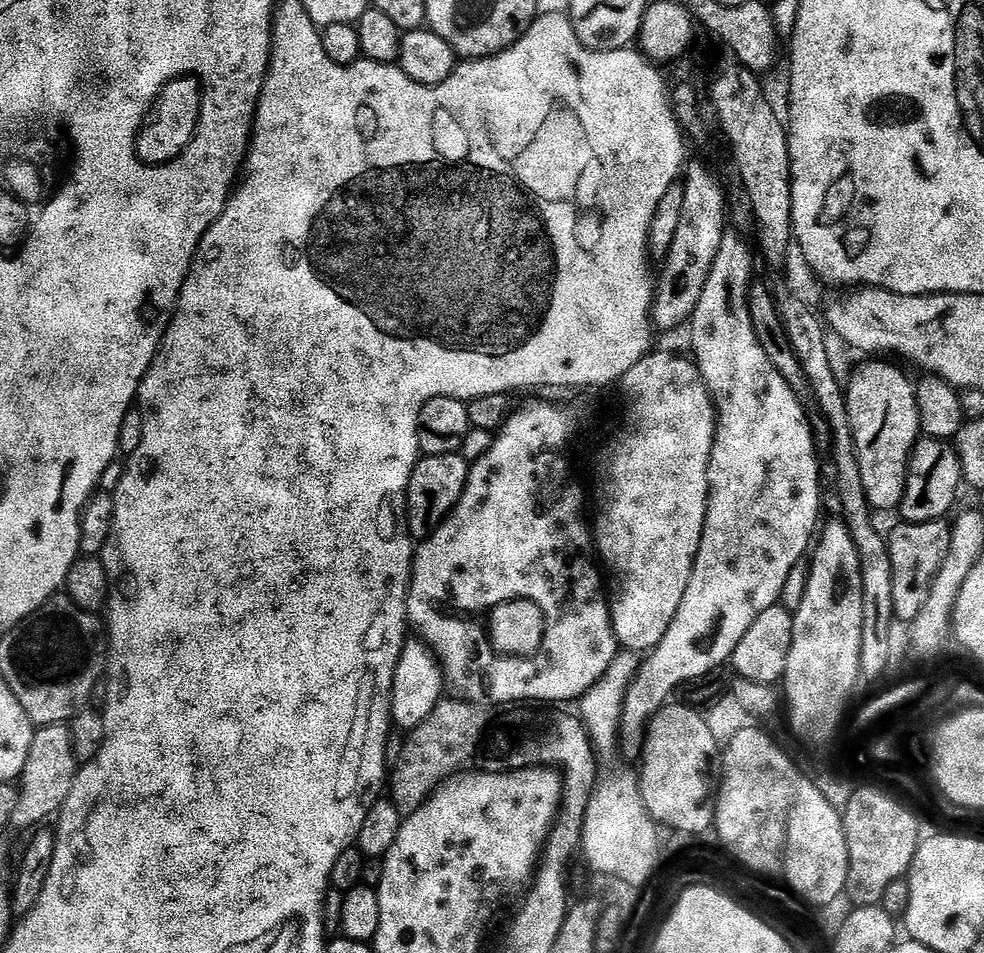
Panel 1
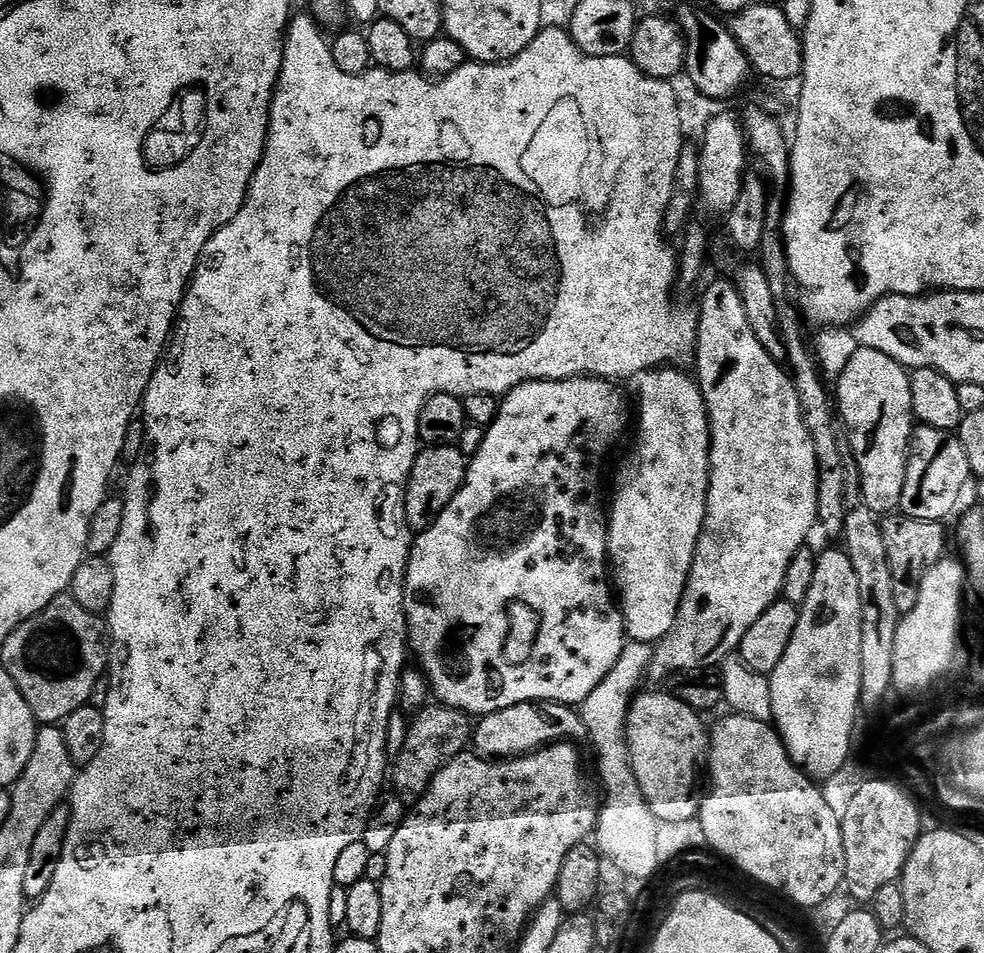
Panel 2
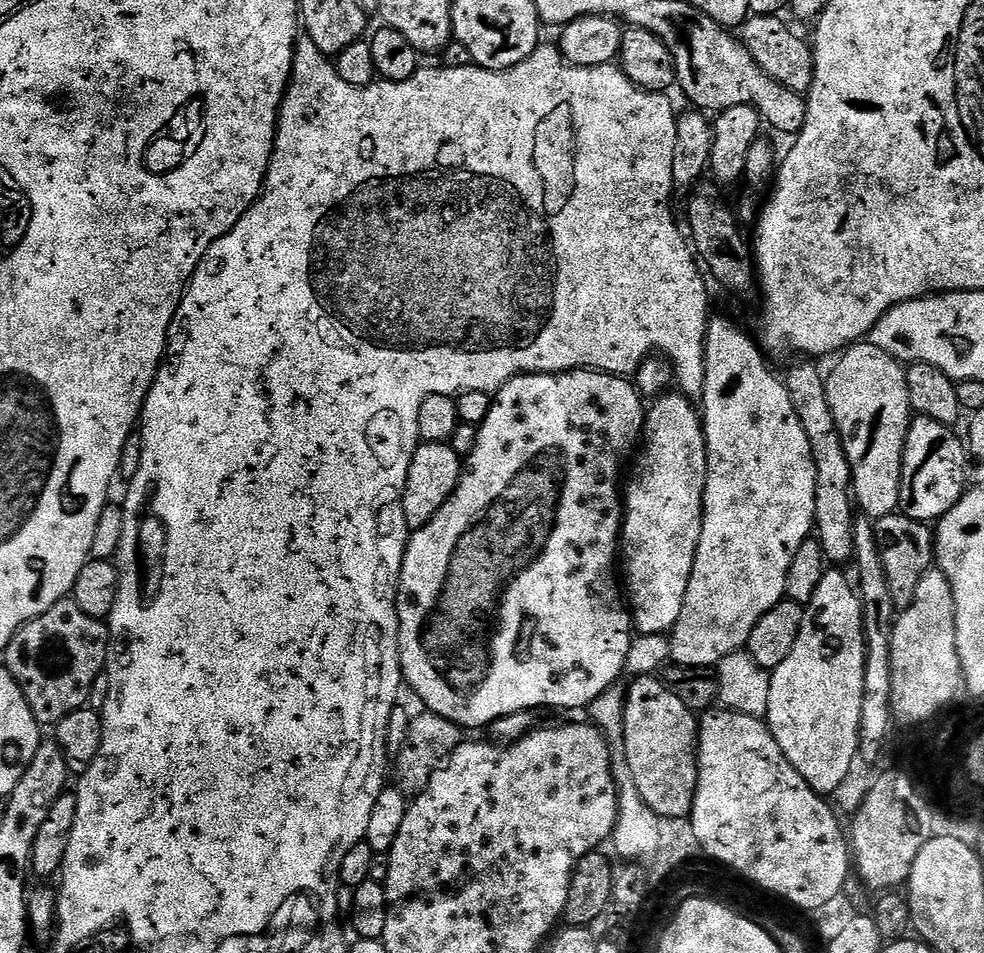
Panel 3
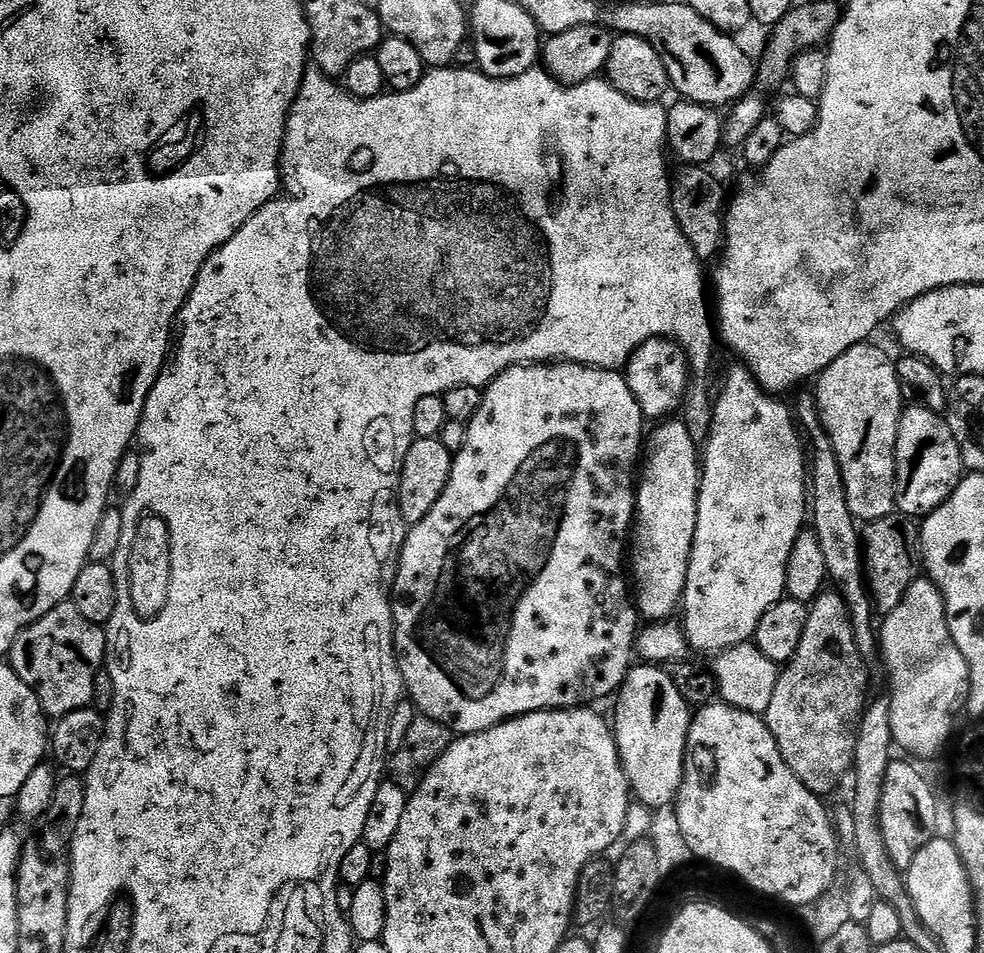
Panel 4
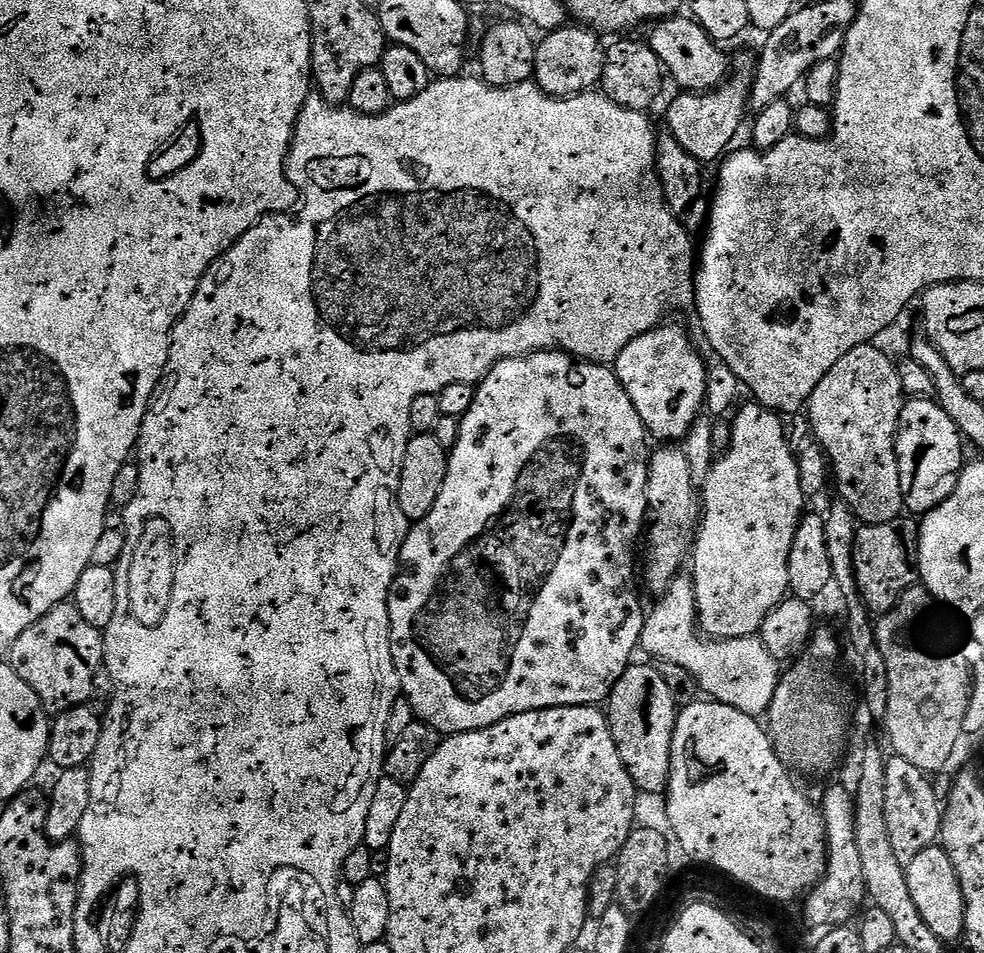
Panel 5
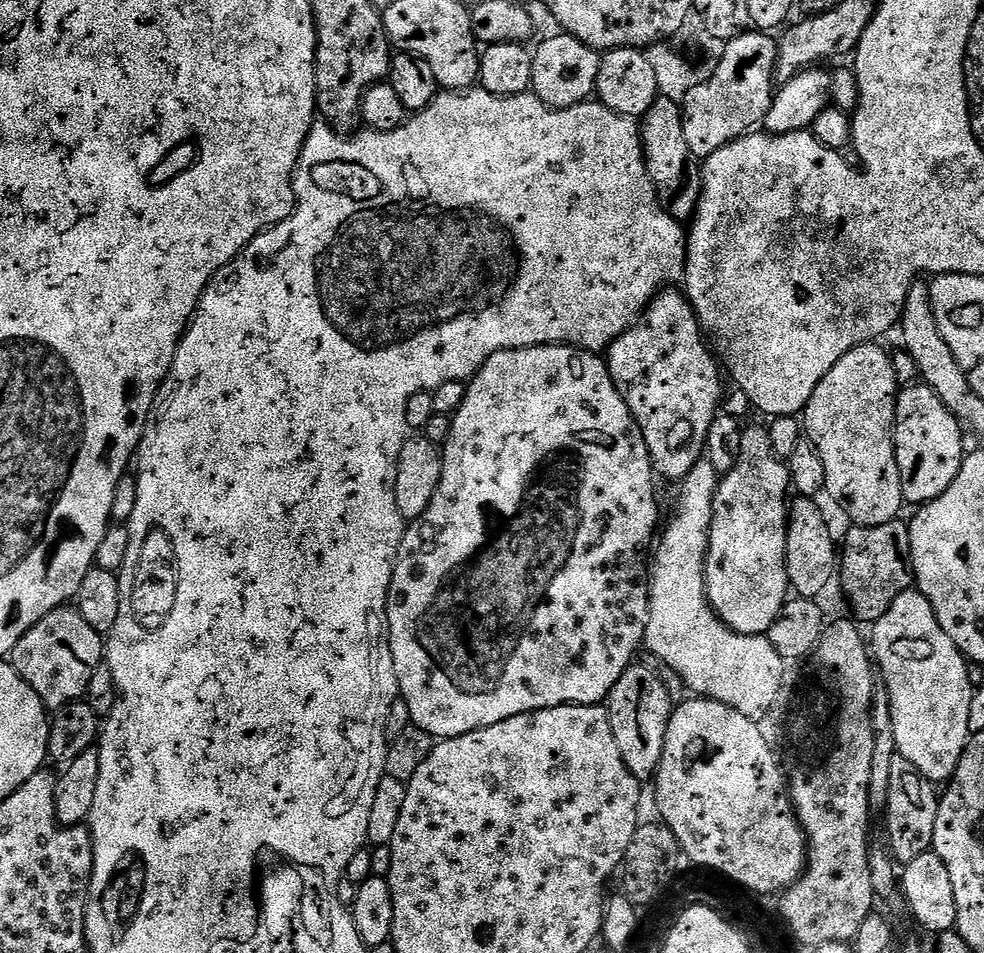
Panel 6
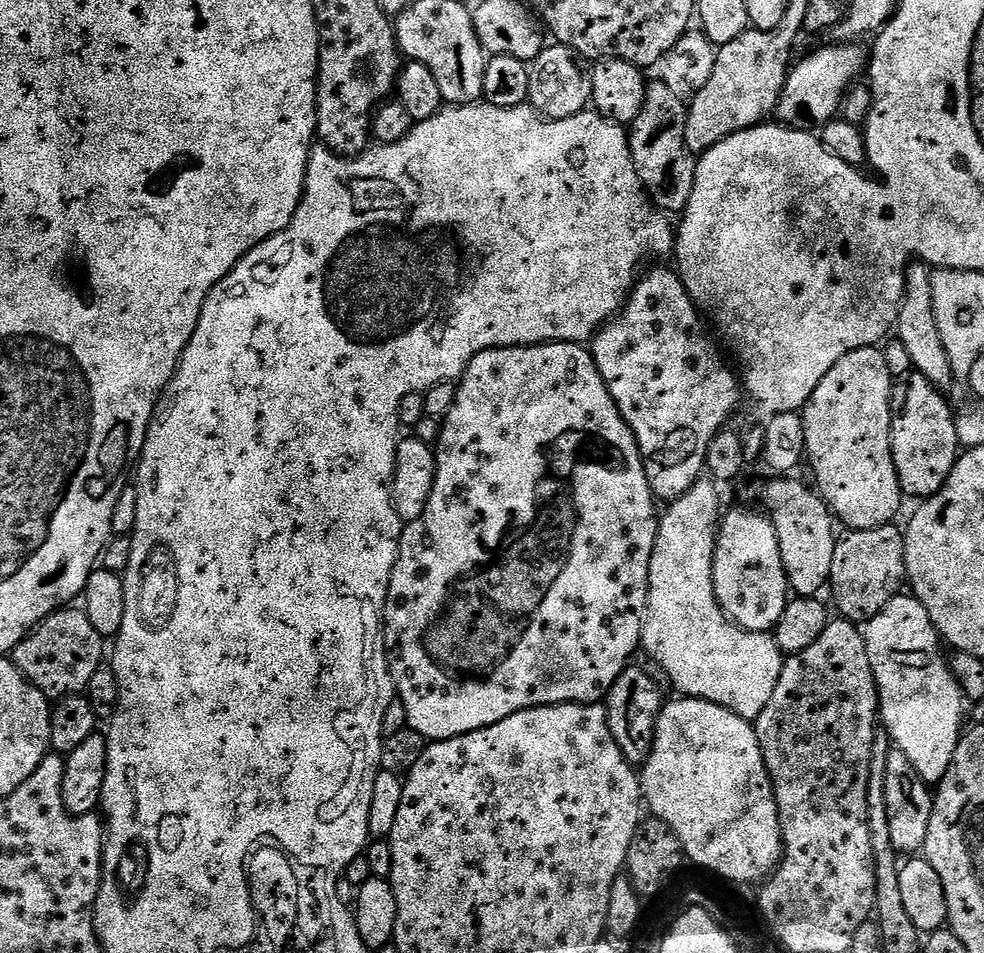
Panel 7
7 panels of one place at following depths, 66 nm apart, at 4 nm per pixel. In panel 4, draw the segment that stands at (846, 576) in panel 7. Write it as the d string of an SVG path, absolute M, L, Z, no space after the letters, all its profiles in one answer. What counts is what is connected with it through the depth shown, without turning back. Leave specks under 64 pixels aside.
M893 514L886 518L878 518L865 523L862 528L863 541L863 567L866 569L866 584L870 589L871 599L874 601L874 608L877 613L887 614L892 612L898 602L906 594L906 590L917 579L919 569L922 564L922 549L920 546L921 525L913 517L903 514Z

